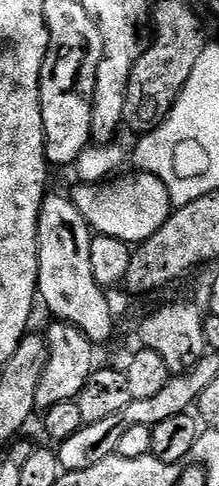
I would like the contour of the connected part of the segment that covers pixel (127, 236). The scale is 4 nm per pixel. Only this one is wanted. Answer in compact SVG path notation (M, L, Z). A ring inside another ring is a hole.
M133 170L130 176L120 176L100 184L78 183L77 193L72 193L71 199L96 235L119 238L125 244L136 246L151 238L167 222L171 211L169 191L159 178L140 170Z

